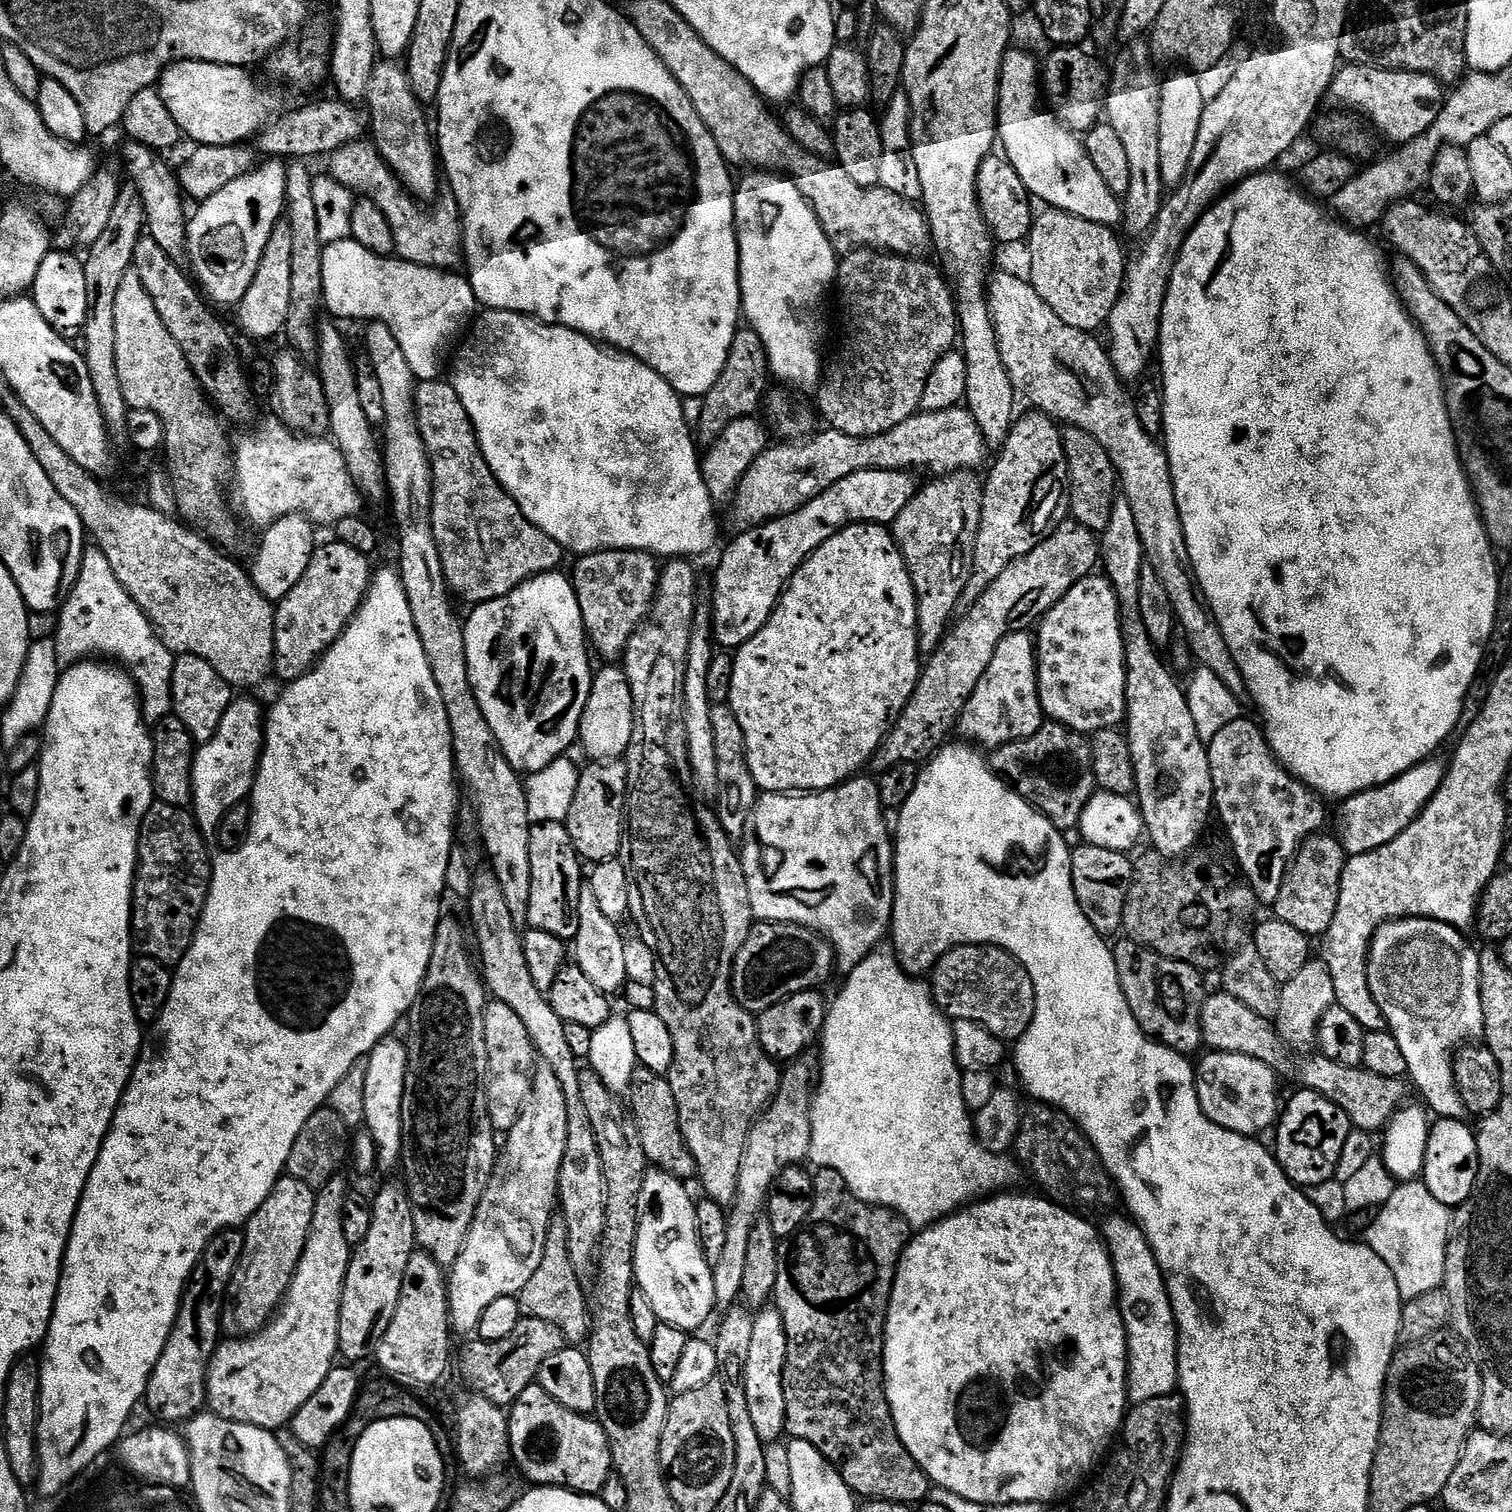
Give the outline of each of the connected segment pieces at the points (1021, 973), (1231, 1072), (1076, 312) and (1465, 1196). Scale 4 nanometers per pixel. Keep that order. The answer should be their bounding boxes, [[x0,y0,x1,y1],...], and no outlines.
[[930,944,1038,1028],[1198,1052,1282,1137],[1030,210,1120,334],[1422,1119,1482,1210]]

